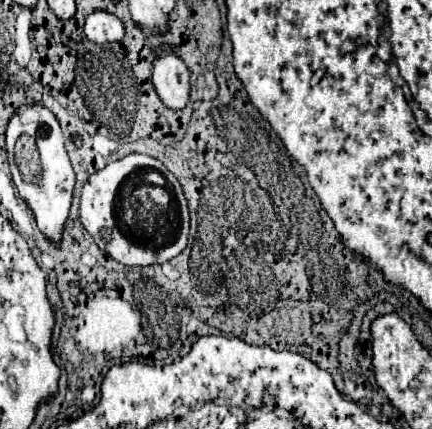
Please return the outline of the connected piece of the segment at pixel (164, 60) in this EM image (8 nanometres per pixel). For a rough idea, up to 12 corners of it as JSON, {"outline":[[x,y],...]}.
{"outline":[[159,50],[153,84],[161,102],[183,110],[189,70],[183,60]]}

